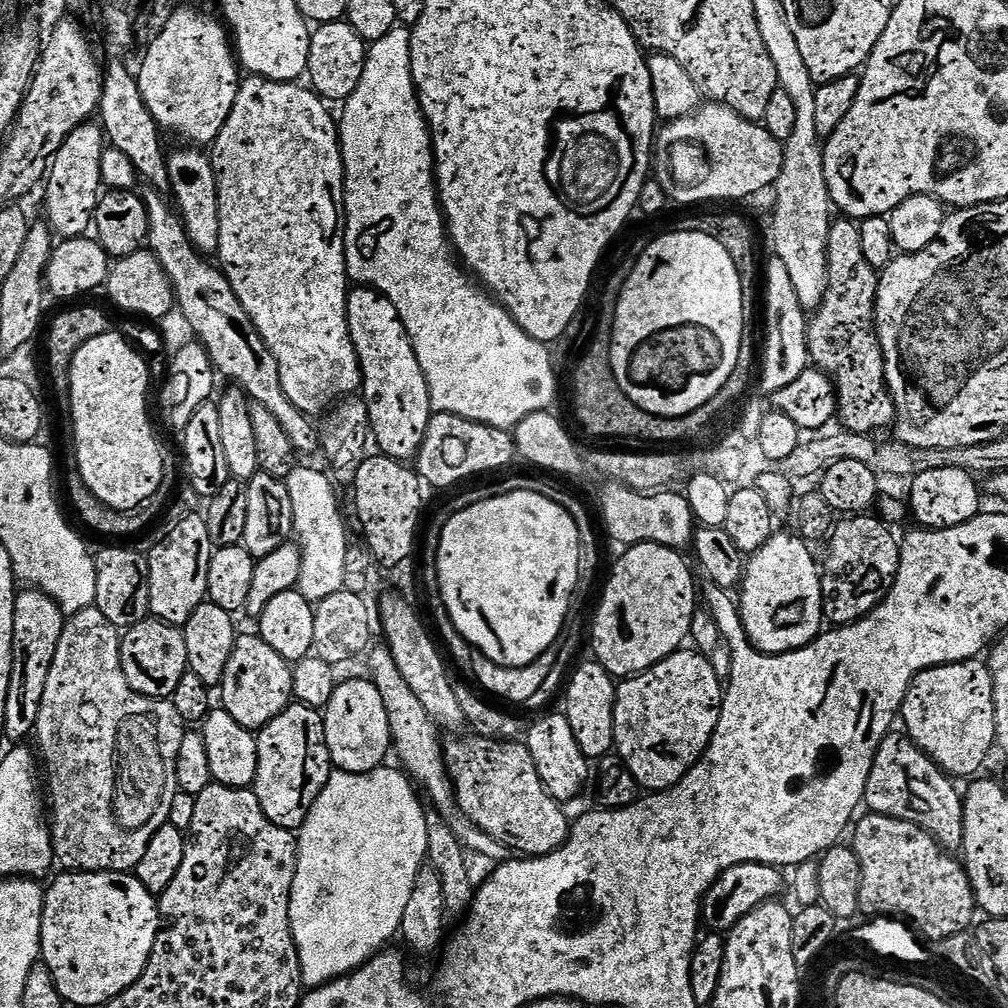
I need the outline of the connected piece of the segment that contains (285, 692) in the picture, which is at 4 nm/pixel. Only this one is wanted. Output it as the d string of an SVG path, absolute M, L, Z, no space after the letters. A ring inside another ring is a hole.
M255 633L237 637L225 675L227 677L222 682L222 688L227 691L225 711L248 731L258 732L266 728L293 703L295 685L291 663ZM230 676L237 677L234 680Z

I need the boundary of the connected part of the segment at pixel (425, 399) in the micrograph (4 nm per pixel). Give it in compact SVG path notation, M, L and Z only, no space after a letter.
M356 286L348 296L348 325L351 327L352 341L359 355L362 377L362 394L369 410L372 434L380 446L379 451L392 460L405 462L415 459L423 449L431 420L434 415L432 396L428 380L413 350L412 339L400 312L390 300L377 290L367 286Z

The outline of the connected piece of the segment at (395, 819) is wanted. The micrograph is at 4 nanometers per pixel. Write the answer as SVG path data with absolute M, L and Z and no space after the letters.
M391 766L377 768L375 772L366 774L354 774L353 772L333 771L332 778L324 788L324 793L316 800L311 812L308 814L308 822L299 833L299 854L297 872L291 892L291 920L292 936L295 938L296 946L299 950L301 960L303 985L315 990L324 984L324 976L329 976L332 980L339 980L341 976L367 964L373 956L381 950L387 949L388 944L395 938L404 927L404 915L410 906L413 894L416 893L416 881L420 879L422 869L429 859L429 837L428 816L424 813L424 808L420 805L420 800L416 797L417 789L413 781L409 779L403 771L395 772Z

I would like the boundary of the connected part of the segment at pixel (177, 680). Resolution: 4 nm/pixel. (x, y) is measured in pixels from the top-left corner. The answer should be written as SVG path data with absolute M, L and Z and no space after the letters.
M149 618L125 631L121 637L123 666L134 691L155 700L173 699L185 685L190 670L185 631L173 624Z

